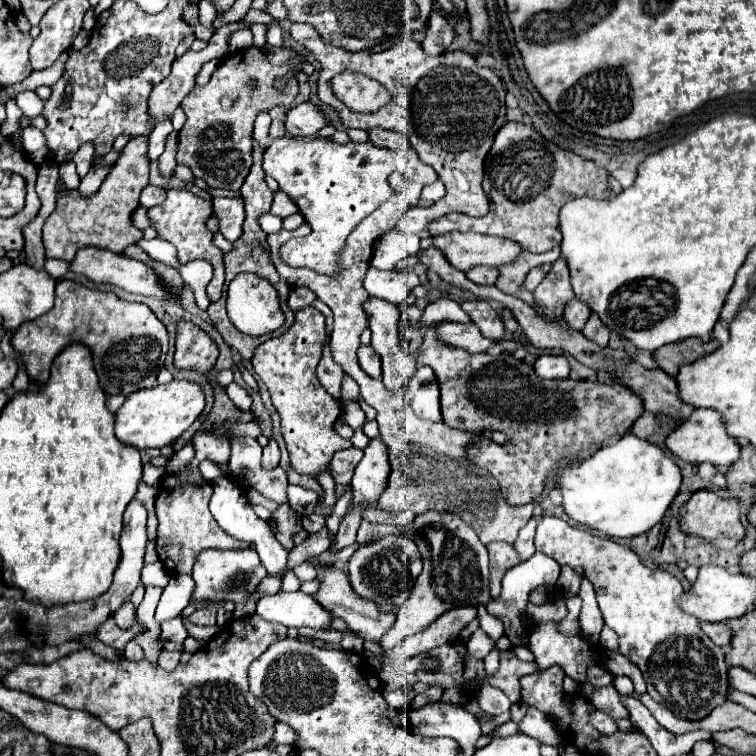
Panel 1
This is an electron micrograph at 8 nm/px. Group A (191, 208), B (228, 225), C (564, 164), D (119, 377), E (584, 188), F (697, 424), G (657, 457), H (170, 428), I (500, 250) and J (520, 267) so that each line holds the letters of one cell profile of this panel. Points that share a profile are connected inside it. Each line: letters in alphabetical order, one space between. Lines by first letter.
A
B
C E
D
F
G
H
I
J

